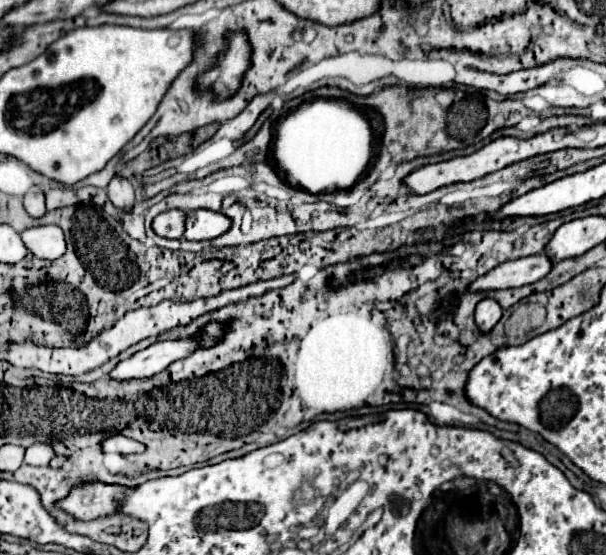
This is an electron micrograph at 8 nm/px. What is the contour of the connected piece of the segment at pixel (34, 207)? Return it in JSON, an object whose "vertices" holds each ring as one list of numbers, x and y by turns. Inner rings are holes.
{"vertices":[[39,186,29,188,29,192,25,194,25,210,33,218,41,218,47,212,45,210,45,196,43,196,43,190]]}

